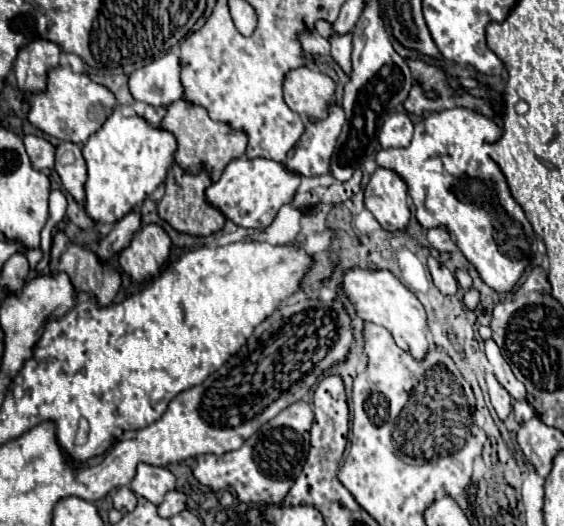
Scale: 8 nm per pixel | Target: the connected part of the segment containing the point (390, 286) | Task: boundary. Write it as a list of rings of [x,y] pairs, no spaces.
[[[353,268],[345,274],[345,292],[351,298],[351,302],[357,308],[357,314],[365,322],[381,324],[385,326],[395,344],[409,352],[417,362],[421,362],[427,356],[429,350],[429,340],[427,340],[427,318],[421,302],[417,296],[407,290],[399,278],[395,278],[389,270],[363,270],[363,268]]]

